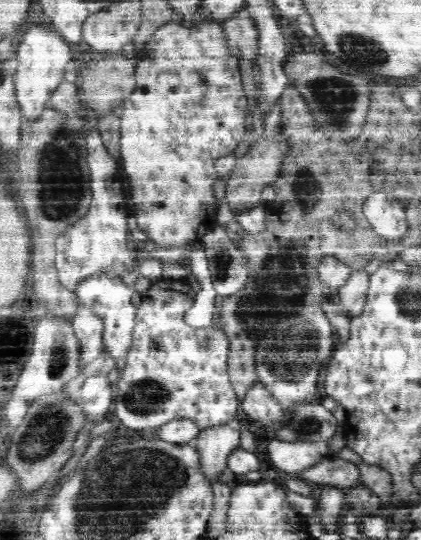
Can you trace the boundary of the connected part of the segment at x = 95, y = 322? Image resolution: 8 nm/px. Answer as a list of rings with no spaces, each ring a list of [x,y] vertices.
[[[82,304],[78,306],[74,316],[74,333],[80,342],[80,353],[82,361],[90,361],[100,356],[102,351],[102,331],[104,331],[104,322],[102,318]]]

